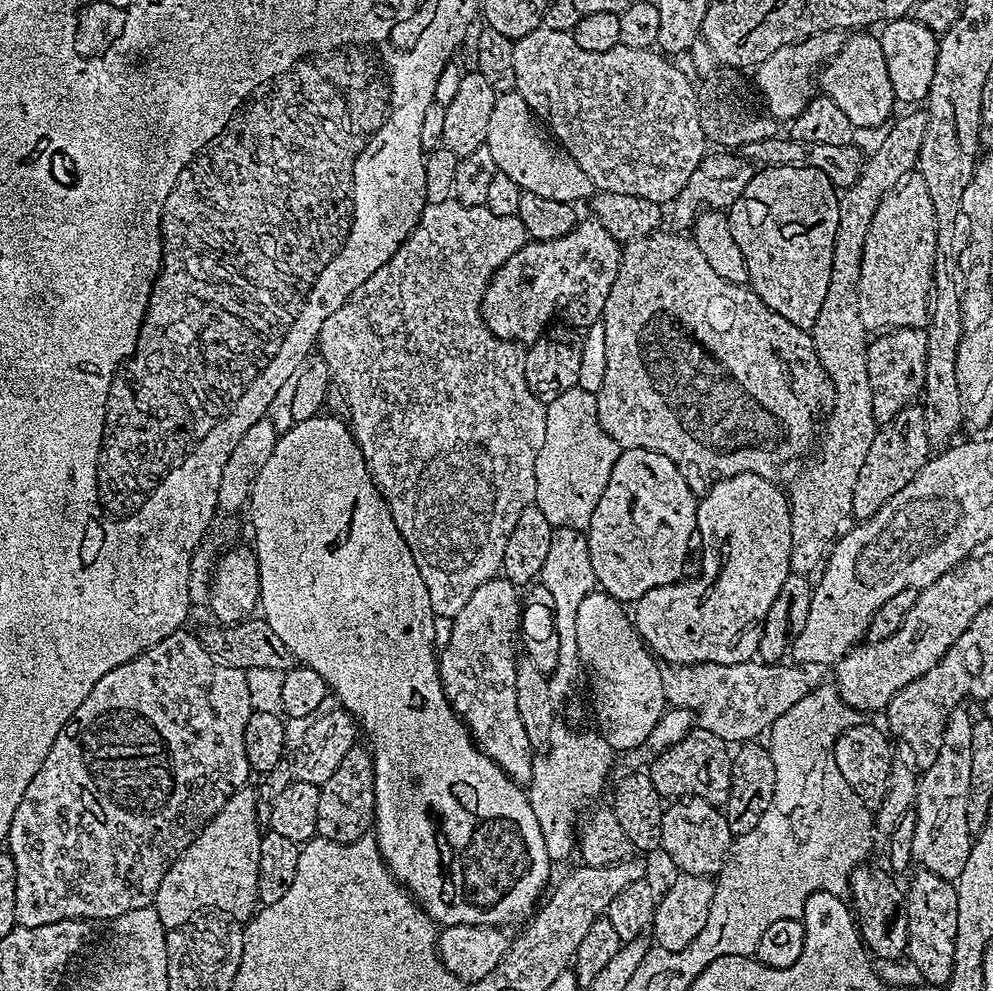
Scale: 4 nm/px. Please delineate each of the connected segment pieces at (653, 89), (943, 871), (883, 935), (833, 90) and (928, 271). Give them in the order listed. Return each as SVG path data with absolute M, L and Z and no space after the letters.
M541 26L530 30L528 34L514 41L512 46L514 54L514 78L516 79L515 91L526 98L526 106L546 125L547 131L551 133L557 144L568 152L582 166L582 174L590 178L593 189L602 192L614 192L616 194L634 194L638 198L646 198L650 202L661 206L667 205L675 200L676 195L690 182L690 174L694 174L694 169L698 167L698 162L706 154L706 137L702 130L700 121L701 101L696 100L696 88L688 81L688 76L680 68L675 68L673 61L667 55L661 54L652 48L635 48L625 44L615 44L610 50L595 52L594 50L582 50L578 42L574 42L571 31L559 32L558 29L550 29Z
M957 710L948 715L948 724L942 734L942 750L938 750L938 758L934 758L934 766L923 769L916 786L916 802L914 811L916 825L914 826L914 846L912 859L923 871L932 872L943 880L957 881L966 867L966 858L970 858L970 850L974 833L966 826L966 798L970 786L970 730L974 719L973 713Z
M868 862L860 864L850 874L850 907L855 915L856 926L860 929L860 939L863 940L865 949L877 961L896 960L908 951L908 919L904 905L906 892L903 887L899 888L891 880L893 877L883 867L871 868L870 865Z
M864 30L857 31L855 34L843 41L840 49L821 67L818 73L818 88L823 95L836 103L840 109L846 113L846 118L850 118L853 129L873 128L879 124L888 124L888 115L892 112L892 104L897 103L894 90L890 86L890 73L886 71L886 58L882 58L882 46L880 45L879 35L872 34Z
M908 170L905 176L896 180L896 185L889 192L885 191L878 202L878 210L874 210L874 218L870 222L870 230L866 234L866 246L862 250L862 274L858 282L858 314L862 314L862 326L869 333L876 334L881 330L894 328L924 328L928 322L930 311L930 297L933 295L932 271L936 261L936 219L934 218L934 206L930 203L930 193L926 191L926 182L922 182L919 171Z

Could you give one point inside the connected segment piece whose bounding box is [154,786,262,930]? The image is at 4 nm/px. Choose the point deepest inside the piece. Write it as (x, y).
(219, 869)

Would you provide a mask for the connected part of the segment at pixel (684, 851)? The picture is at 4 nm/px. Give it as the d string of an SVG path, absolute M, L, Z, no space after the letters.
M681 796L669 804L660 820L659 851L665 852L683 875L715 877L729 859L734 839L723 811L697 796Z

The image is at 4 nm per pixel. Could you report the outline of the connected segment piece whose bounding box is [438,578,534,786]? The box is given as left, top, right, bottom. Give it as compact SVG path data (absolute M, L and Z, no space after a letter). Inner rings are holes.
M506 579L487 580L470 598L466 606L452 617L450 646L439 649L438 663L440 681L444 693L457 716L464 721L472 739L480 745L480 750L503 770L516 784L527 785L531 778L531 764L534 745L526 738L522 718L518 718L518 694L516 693L516 665L518 663L518 633L520 630L520 610L522 596L517 585Z

